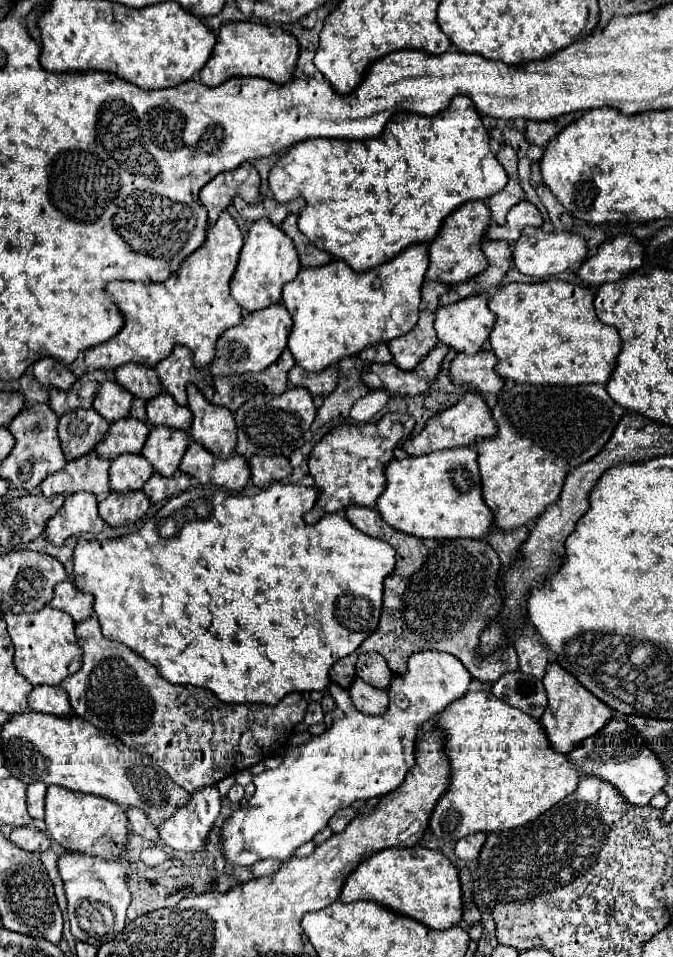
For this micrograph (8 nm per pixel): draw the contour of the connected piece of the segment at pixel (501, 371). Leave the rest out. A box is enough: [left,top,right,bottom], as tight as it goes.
[489,280,621,384]

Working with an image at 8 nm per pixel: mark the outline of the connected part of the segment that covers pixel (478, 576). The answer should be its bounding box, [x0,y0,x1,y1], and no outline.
[331,506,519,688]

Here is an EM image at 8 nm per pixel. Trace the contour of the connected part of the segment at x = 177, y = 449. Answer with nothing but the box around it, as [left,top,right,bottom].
[141,426,189,476]

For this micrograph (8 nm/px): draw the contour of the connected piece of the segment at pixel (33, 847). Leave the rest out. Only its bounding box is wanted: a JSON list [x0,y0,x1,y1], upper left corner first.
[9,826,51,852]

